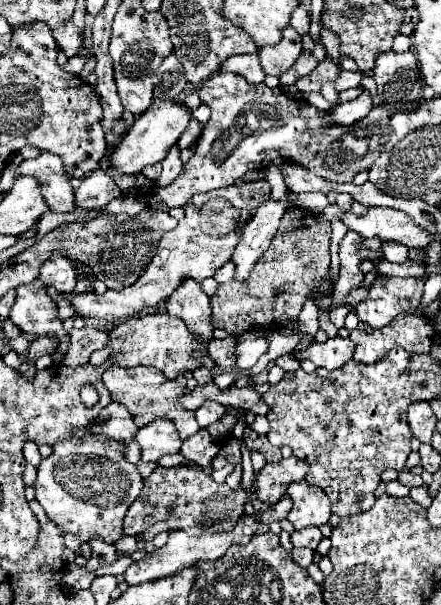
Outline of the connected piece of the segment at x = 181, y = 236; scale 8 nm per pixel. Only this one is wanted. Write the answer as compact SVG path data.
M265 180L243 182L241 188L221 188L219 192L207 192L193 196L185 206L185 216L179 220L177 228L163 234L157 254L149 262L147 270L139 276L135 284L123 290L107 290L105 294L85 292L85 294L65 294L75 314L87 320L107 320L111 324L119 324L133 314L157 306L161 300L167 300L171 292L179 286L183 278L193 278L201 282L215 274L235 250L235 244L241 236L243 224L253 216L257 206L270 197L271 189Z

